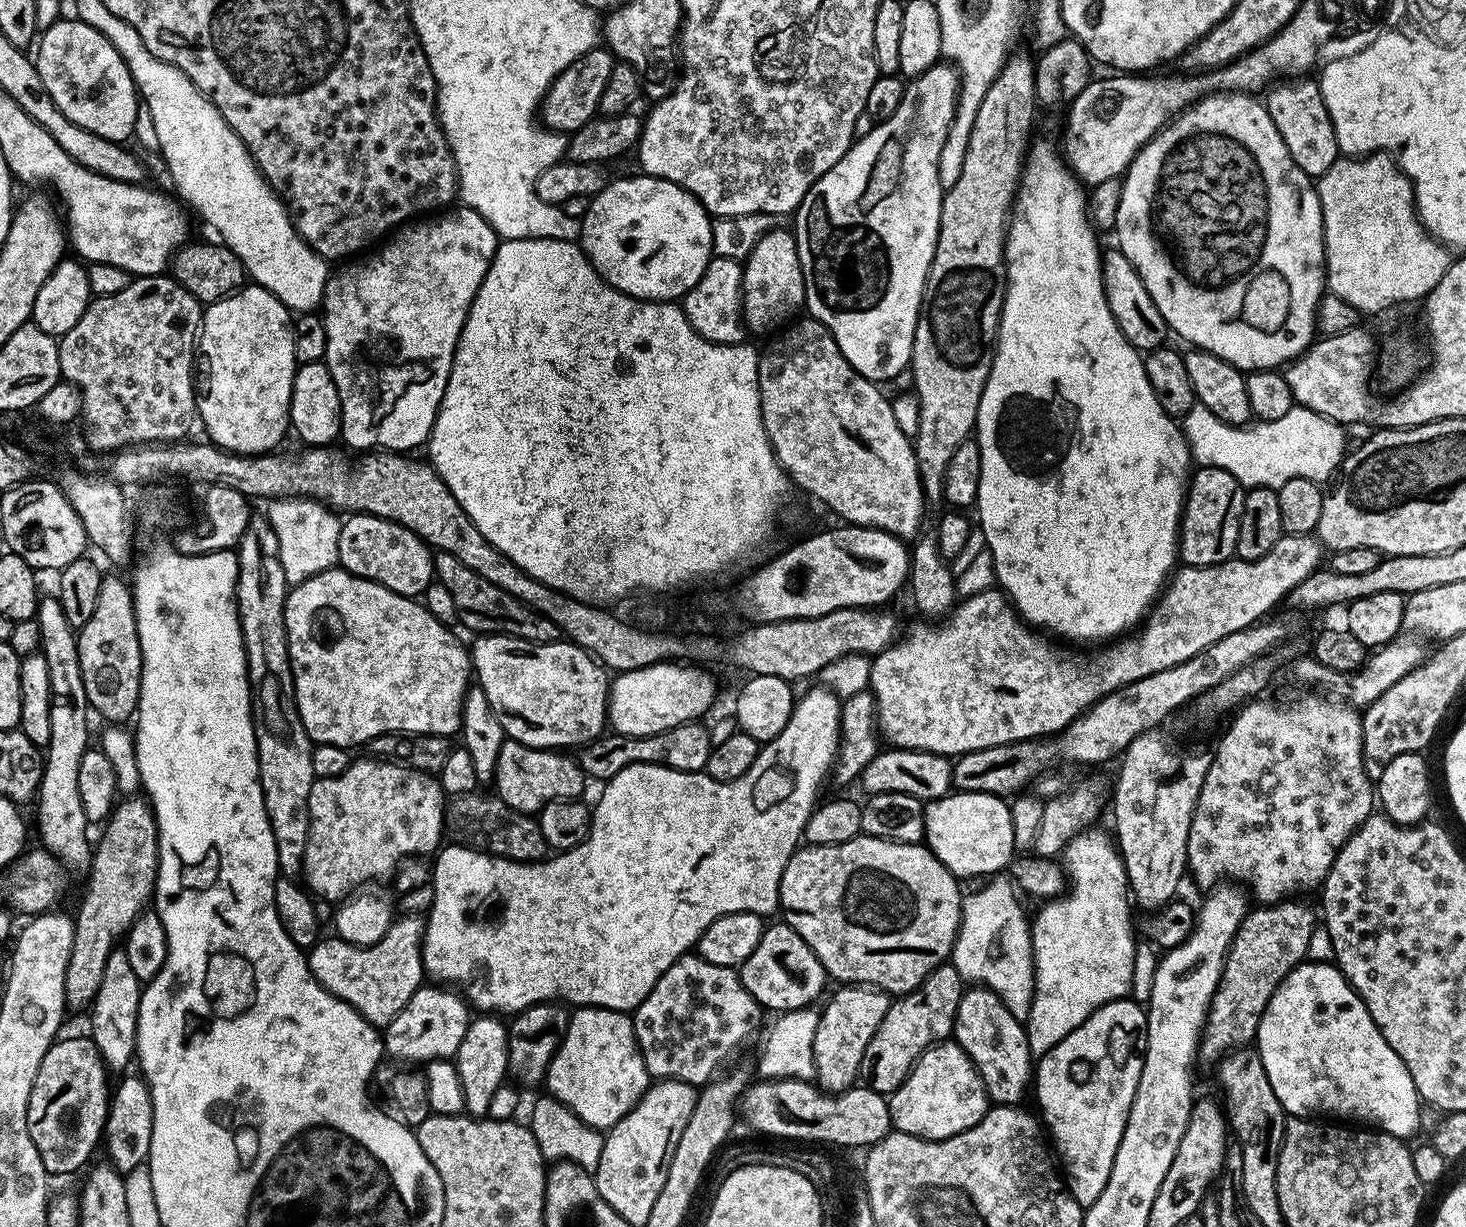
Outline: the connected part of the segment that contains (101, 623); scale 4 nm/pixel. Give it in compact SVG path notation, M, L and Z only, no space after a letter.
M101 575L98 606L94 606L94 614L90 614L89 620L78 629L76 641L89 709L109 725L131 721L140 707L142 646L138 642L132 585L125 577L123 580L120 576Z

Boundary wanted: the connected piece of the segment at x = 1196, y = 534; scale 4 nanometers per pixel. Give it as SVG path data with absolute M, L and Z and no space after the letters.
M1197 467L1191 473L1178 537L1178 556L1187 567L1214 566L1236 556L1245 491L1226 470Z

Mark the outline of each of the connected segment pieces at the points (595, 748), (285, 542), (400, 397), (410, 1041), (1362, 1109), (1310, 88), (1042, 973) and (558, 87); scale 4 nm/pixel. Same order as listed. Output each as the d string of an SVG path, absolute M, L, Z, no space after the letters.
M700 722L679 724L670 730L649 736L601 734L579 749L578 763L585 777L592 779L593 776L599 782L607 782L614 778L614 774L626 770L626 766L635 764L661 764L663 768L683 772L702 772L713 750L709 729L702 725Z
M281 498L271 501L267 506L269 508L268 512L266 511L266 519L278 538L278 554L289 585L295 586L306 582L311 576L316 576L337 563L338 534L342 520L335 511L329 510L320 501L311 498Z
M456 206L451 210L441 211L435 218L420 218L415 222L405 223L387 243L380 246L385 246L385 248L377 247L371 254L361 255L359 258L340 266L345 266L345 268L340 268L337 272L335 269L329 275L324 287L324 299L322 301L322 307L324 307L322 319L326 330L326 350L324 351L323 363L328 365L330 374L334 378L334 386L338 386L340 436L350 447L360 448L359 450L387 450L408 454L413 451L411 448L416 448L419 444L421 447L432 435L432 427L446 390L446 382L450 378L452 359L456 353L456 343L460 337L460 331L466 322L470 306L482 286L482 278L486 278L486 270L490 270L490 262L496 253L497 243L496 232L474 209Z
M422 986L383 1029L384 1051L389 1057L405 1060L408 1066L424 1066L420 1064L427 1060L435 1062L455 1057L469 1019L469 1005L459 991L448 986Z
M1332 962L1299 964L1274 990L1262 1022L1256 1031L1255 1047L1266 1066L1266 1078L1274 1086L1278 1102L1292 1118L1339 1118L1360 1126L1388 1132L1407 1141L1420 1128L1422 1101L1410 1078L1410 1070L1390 1050L1386 1038L1370 1018L1362 998L1349 984L1343 972Z
M1288 78L1283 82L1276 82L1267 89L1262 103L1270 114L1270 122L1274 122L1274 130L1286 142L1286 150L1290 150L1290 158L1294 158L1294 166L1302 170L1309 178L1319 178L1334 166L1334 162L1341 159L1342 153L1338 146L1338 138L1334 134L1334 122L1330 122L1330 110L1326 110L1326 102L1320 93L1319 83L1312 78Z
M1092 826L1077 833L1065 846L1062 867L1070 887L1055 899L1049 899L1043 905L1045 908L1030 920L1036 985L1026 1031L1028 1045L1036 1058L1051 1052L1054 1046L1058 1046L1076 1027L1082 1026L1104 1004L1125 999L1132 988L1132 975L1136 972L1136 936L1132 933L1133 905L1130 903L1128 875L1113 837L1109 833L1107 836L1098 827Z
M597 46L582 54L566 70L562 70L552 79L552 86L544 99L540 101L538 109L539 119L543 127L551 128L554 132L571 134L586 126L588 120L597 115L598 98L602 96L602 89L606 86L606 78L610 78L610 70L614 57L607 47Z

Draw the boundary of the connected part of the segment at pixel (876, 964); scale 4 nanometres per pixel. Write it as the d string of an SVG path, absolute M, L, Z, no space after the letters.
M861 834L850 842L842 842L834 846L808 844L797 848L790 862L786 862L786 870L782 874L779 911L784 912L783 923L789 924L806 942L806 946L814 950L814 954L822 962L824 971L833 981L838 980L836 982L841 985L867 985L887 994L903 994L913 992L933 970L939 968L951 957L956 935L960 933L960 905L962 903L960 885L962 884L957 876L947 869L923 843L903 844Z

